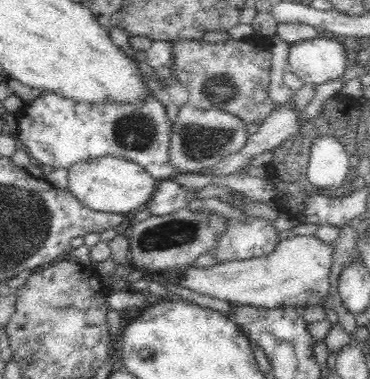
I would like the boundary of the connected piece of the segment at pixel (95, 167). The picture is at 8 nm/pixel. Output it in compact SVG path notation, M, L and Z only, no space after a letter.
M101 156L95 160L77 162L67 168L67 188L81 201L81 204L95 212L124 215L131 210L144 208L155 192L157 180L140 165L120 156Z

